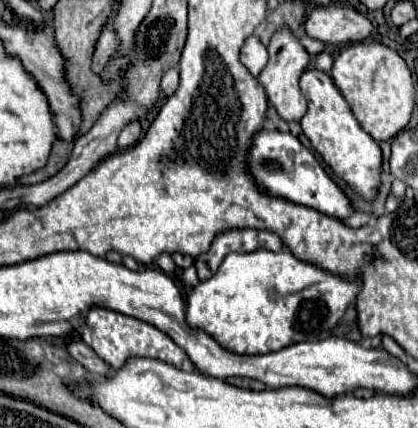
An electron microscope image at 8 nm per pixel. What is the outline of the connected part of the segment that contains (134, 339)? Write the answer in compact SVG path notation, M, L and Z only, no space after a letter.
M94 307L88 317L86 317L86 329L82 331L82 339L94 349L94 353L104 359L110 367L118 369L126 359L130 357L152 357L160 359L164 363L170 363L174 367L182 367L186 353L162 331L158 331L154 325L144 323L140 319L104 309L104 307Z

